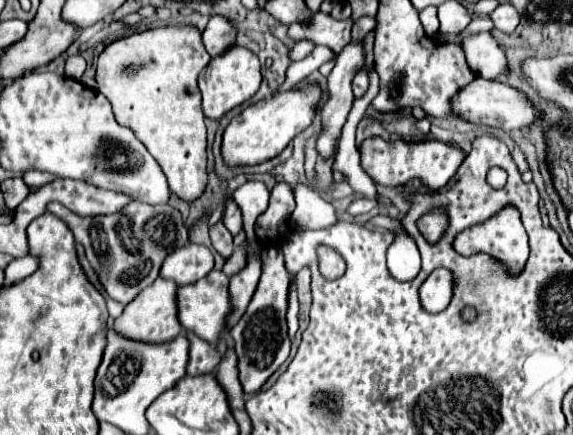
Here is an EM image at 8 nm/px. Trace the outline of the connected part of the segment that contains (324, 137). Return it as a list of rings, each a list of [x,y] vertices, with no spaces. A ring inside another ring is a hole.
[[[357,42],[357,44],[347,44],[343,48],[343,52],[339,54],[337,58],[337,64],[333,68],[333,72],[329,74],[327,78],[327,102],[321,106],[321,134],[317,138],[317,154],[323,158],[323,160],[329,160],[333,154],[335,154],[335,148],[337,148],[337,140],[341,138],[341,128],[347,120],[347,114],[353,106],[353,90],[351,90],[351,82],[353,82],[353,76],[357,74],[357,70],[361,68],[363,64],[363,42]]]

